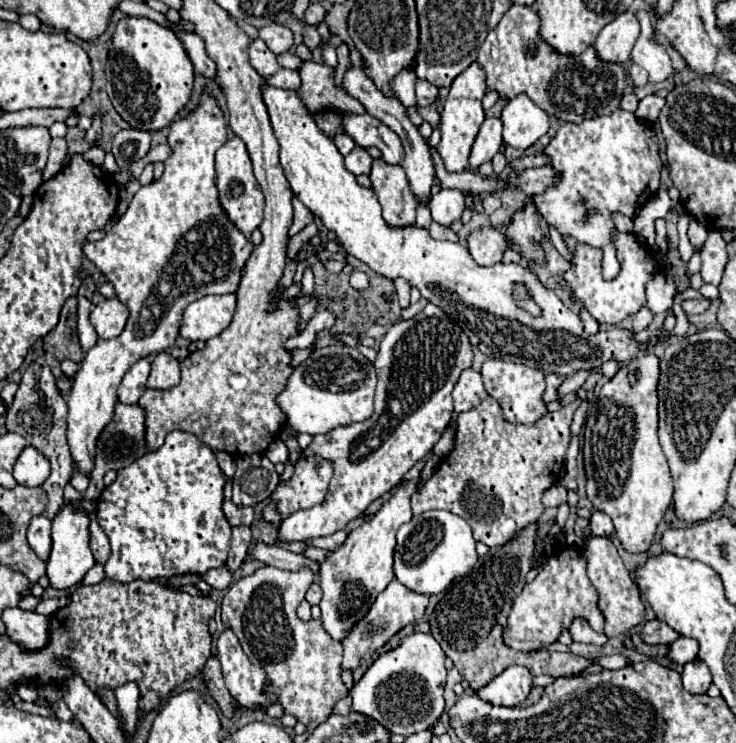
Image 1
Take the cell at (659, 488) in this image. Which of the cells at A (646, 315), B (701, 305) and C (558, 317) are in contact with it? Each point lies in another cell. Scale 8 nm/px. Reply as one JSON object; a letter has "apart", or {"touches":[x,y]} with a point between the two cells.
{"A":"apart","B":"apart","C":{"touches":[634,356]}}

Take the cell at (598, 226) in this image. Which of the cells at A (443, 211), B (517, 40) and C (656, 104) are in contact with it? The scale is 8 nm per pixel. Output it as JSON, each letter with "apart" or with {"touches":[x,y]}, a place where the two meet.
{"A":"apart","B":{"touches":[593,118]},"C":{"touches":[640,120]}}

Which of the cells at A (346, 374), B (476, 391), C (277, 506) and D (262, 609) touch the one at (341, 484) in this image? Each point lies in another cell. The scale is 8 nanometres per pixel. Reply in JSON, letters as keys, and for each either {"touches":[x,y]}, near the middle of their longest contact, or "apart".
{"A":{"touches":[365,419]},"B":{"touches":[454,386]},"C":{"touches":[327,487]},"D":"apart"}

